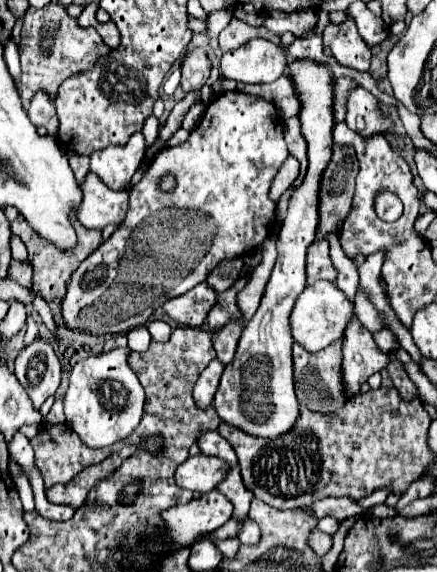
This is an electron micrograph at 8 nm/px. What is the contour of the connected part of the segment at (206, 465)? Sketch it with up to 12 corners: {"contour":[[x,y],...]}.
{"contour":[[198,453],[178,465],[182,489],[206,493],[230,467]]}

